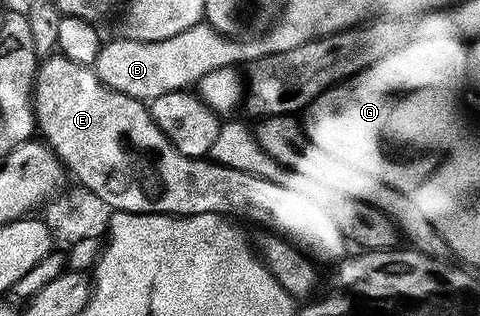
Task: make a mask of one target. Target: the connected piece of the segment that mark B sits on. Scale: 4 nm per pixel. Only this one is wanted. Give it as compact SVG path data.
M203 21L194 27L184 29L184 33L176 33L176 37L168 37L164 41L140 41L119 37L103 42L98 59L93 63L100 81L113 91L124 93L133 99L149 101L169 91L190 89L203 79L212 69L233 67L243 60L255 58L256 51L250 43L238 44L237 38L221 35L215 27Z

